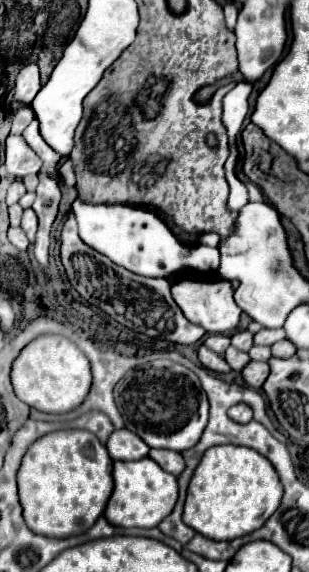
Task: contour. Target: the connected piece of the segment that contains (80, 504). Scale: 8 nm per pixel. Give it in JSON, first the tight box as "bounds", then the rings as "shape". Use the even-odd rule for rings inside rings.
{"bounds":[17,430,113,538],"shape":[[[61,430],[61,432],[51,432],[39,438],[35,444],[29,446],[17,474],[19,500],[23,506],[23,518],[29,530],[49,538],[69,538],[69,536],[87,532],[95,524],[95,520],[103,516],[105,502],[109,502],[109,496],[113,494],[111,476],[113,476],[113,462],[107,454],[107,448],[91,432]]]}

